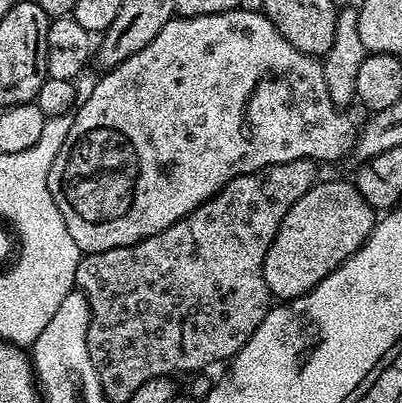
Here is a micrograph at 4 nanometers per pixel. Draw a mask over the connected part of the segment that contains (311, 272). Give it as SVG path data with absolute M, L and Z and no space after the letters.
M319 180L315 182L311 190L304 192L304 196L300 196L300 200L296 200L296 204L288 208L268 248L268 256L264 256L264 280L268 284L271 295L278 300L289 300L304 296L309 290L316 288L320 280L324 280L337 266L344 264L344 260L348 260L366 243L368 236L374 231L375 221L374 207L368 204L368 200L364 200L364 196L360 196L353 181L325 182L325 180Z

